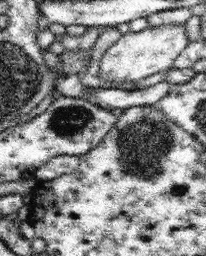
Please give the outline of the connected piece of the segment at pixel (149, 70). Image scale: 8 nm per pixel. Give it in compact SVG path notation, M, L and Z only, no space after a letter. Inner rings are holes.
M184 24L148 26L139 32L128 32L100 58L100 79L106 86L120 82L138 83L154 74L166 74L189 43Z

